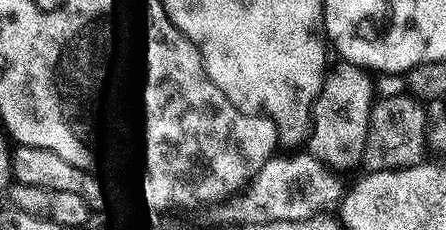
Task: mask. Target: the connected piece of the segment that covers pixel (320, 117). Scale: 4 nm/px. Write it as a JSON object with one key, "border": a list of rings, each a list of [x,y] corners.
{"border":[[[338,61],[335,67],[333,64],[312,108],[314,132],[310,135],[308,149],[314,158],[338,173],[361,168],[370,128],[370,110],[375,102],[375,80],[363,68],[345,61]]]}

